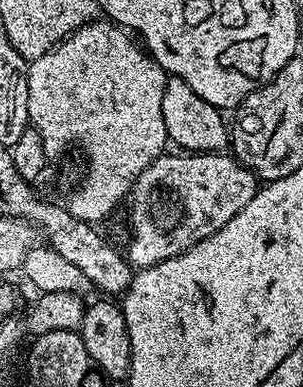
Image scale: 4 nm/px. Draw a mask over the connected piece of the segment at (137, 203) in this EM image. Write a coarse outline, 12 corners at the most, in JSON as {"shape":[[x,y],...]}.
{"shape":[[163,153],[134,181],[131,268],[212,237],[260,180],[230,153]]}

